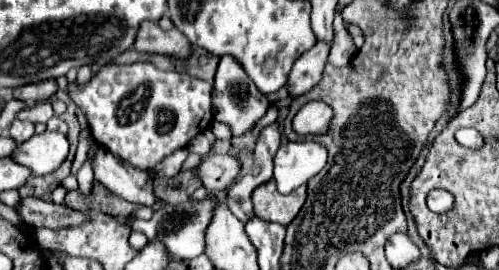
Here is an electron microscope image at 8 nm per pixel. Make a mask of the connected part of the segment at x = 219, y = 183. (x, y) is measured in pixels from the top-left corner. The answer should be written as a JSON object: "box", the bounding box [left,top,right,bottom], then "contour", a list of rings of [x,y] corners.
{"box":[197,154,241,192],"contour":[[[213,154],[197,166],[197,176],[201,178],[203,186],[209,192],[215,192],[215,190],[227,190],[227,186],[233,184],[233,180],[237,178],[239,170],[241,166],[237,158]]]}

